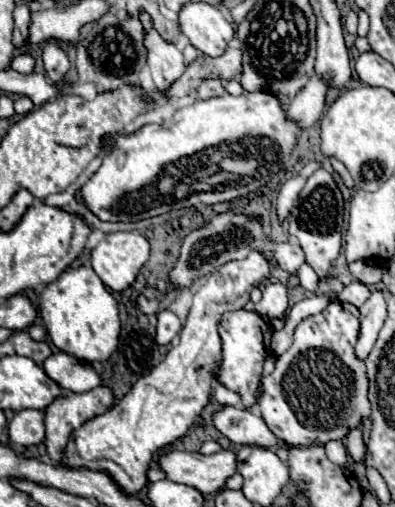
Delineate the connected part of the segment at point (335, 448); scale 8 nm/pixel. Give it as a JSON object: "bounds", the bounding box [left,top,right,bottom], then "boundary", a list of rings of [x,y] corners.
{"bounds":[324,441,346,467],"boundary":[[[328,441],[324,445],[324,449],[326,449],[326,455],[328,455],[330,461],[334,461],[334,463],[338,463],[342,467],[346,465],[346,449],[344,449],[342,441]]]}

